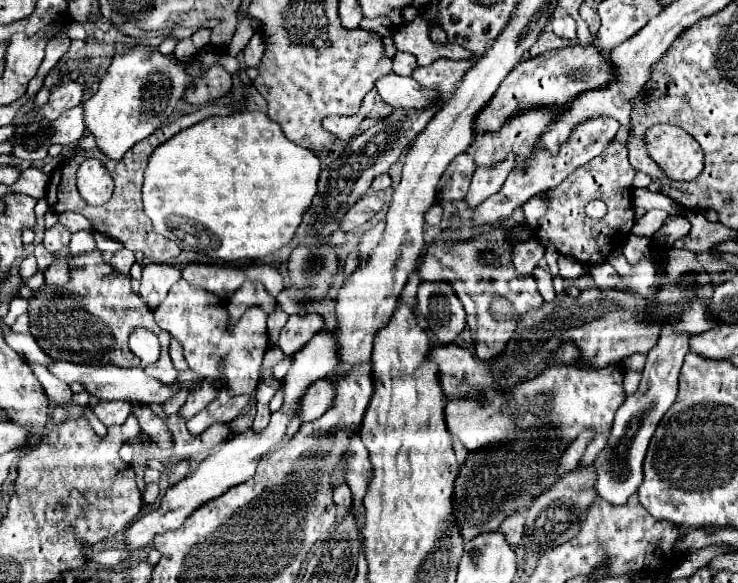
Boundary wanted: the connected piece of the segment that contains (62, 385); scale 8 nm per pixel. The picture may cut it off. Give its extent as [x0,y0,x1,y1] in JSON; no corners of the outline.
[30,364,72,406]

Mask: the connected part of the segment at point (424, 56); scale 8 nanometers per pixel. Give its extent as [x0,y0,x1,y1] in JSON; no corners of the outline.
[392,16,476,66]

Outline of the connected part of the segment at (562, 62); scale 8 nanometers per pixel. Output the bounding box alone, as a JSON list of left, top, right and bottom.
[474,44,612,134]

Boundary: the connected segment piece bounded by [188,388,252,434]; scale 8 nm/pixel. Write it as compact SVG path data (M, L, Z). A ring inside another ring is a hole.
M223 388L214 402L210 402L208 408L204 408L200 414L196 414L188 422L188 430L192 434L204 432L208 426L216 422L232 422L248 404L250 404L250 394L240 394L240 396L230 396L228 389Z

